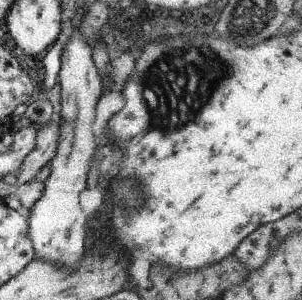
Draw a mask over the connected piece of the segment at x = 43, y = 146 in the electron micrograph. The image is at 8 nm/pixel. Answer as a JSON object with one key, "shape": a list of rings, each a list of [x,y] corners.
{"shape":[[[53,117],[52,123],[44,125],[36,133],[34,149],[26,154],[20,167],[18,167],[18,171],[16,171],[16,187],[32,181],[36,173],[54,157],[56,143],[58,143],[58,122],[59,117]]]}

